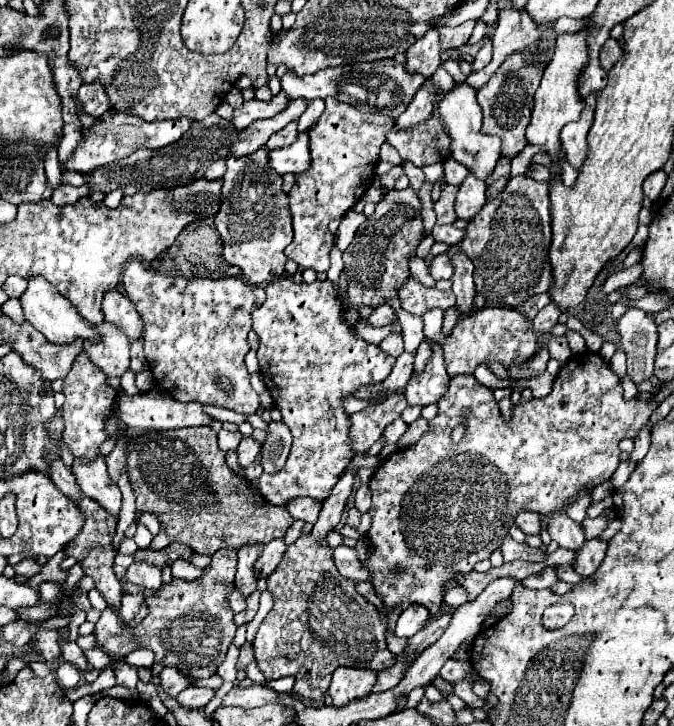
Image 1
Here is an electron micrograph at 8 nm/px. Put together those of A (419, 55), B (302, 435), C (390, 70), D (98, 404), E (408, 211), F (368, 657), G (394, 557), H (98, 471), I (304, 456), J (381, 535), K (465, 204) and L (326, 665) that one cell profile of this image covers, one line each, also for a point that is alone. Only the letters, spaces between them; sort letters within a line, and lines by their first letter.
A
B I
C
D
E
F L
G J
H
K

